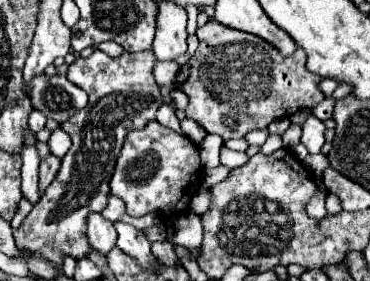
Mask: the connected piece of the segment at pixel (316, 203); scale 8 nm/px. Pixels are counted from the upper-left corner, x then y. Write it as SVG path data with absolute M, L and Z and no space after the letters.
M316 178L314 180L316 182L316 186L318 186L318 192L310 198L310 202L308 202L308 206L306 206L306 212L308 212L308 216L310 218L314 218L314 220L322 220L322 218L326 218L326 208L324 208L324 198L326 198L326 186L322 184L322 180L320 178Z

